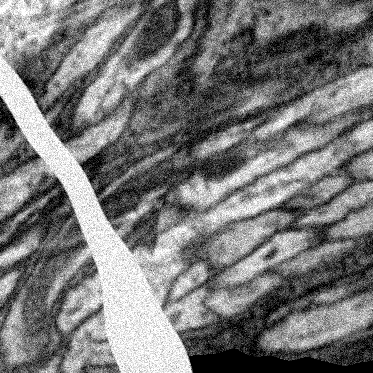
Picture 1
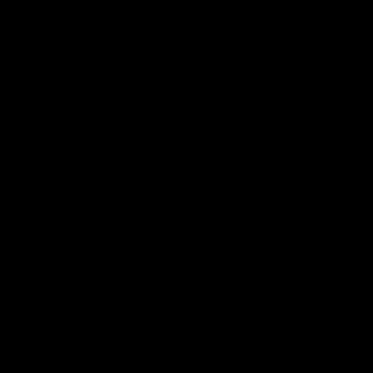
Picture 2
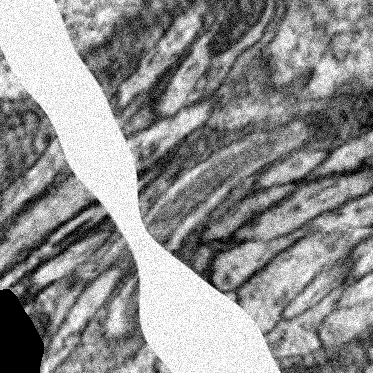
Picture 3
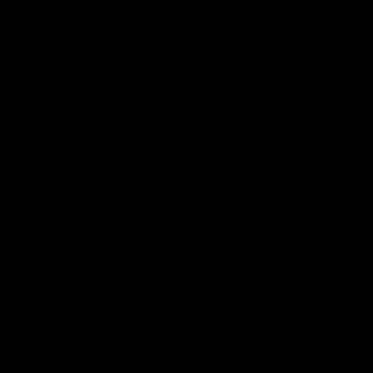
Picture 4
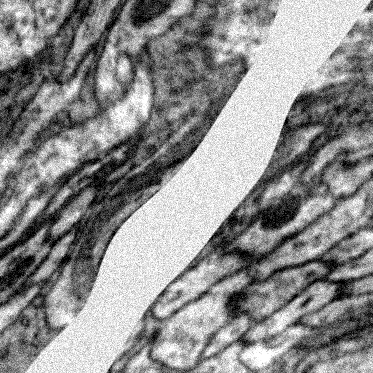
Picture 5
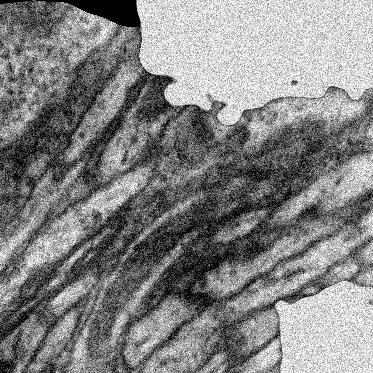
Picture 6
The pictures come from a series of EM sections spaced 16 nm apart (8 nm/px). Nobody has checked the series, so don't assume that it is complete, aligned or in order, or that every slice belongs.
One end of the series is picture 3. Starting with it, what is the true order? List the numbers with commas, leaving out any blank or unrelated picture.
3, 6, 1, 5

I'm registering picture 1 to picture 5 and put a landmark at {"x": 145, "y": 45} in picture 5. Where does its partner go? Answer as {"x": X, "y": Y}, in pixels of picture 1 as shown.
{"x": 144, "y": 76}

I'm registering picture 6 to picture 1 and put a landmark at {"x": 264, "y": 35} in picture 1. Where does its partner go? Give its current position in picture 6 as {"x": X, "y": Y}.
{"x": 259, "y": 131}

